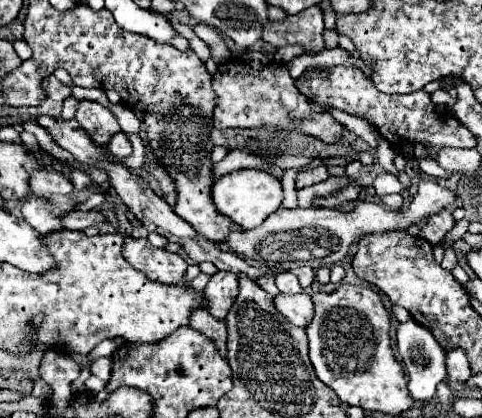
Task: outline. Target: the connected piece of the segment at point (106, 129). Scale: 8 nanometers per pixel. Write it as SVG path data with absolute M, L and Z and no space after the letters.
M81 99L77 105L77 111L75 111L75 119L87 133L91 133L91 137L99 145L107 145L109 137L113 133L121 131L117 117L97 101Z

